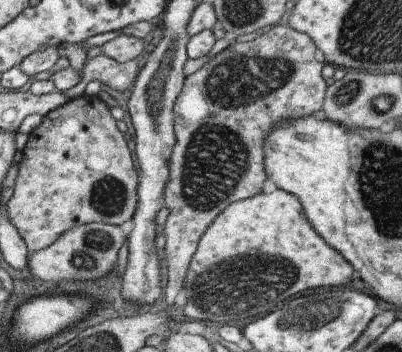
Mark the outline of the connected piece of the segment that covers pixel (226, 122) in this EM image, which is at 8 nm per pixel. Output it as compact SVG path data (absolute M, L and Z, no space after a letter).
M275 24L262 30L261 34L257 36L257 38L253 38L253 40L236 42L223 48L223 50L217 52L215 56L209 58L196 72L184 77L181 90L179 94L177 94L177 98L175 98L172 106L175 144L173 144L173 148L171 148L171 154L169 154L169 160L167 160L167 182L165 182L165 186L163 186L163 202L165 202L165 208L168 210L166 220L164 224L161 225L162 236L165 239L163 252L165 254L164 261L167 268L167 284L164 294L167 305L175 303L175 295L180 289L181 284L183 284L187 265L193 254L195 254L195 250L197 250L197 242L199 242L201 234L207 230L207 226L213 222L213 218L219 216L231 202L245 200L246 198L251 198L261 193L261 184L267 179L265 170L261 168L261 162L263 162L263 140L267 138L267 132L269 132L277 122L283 122L283 120L287 120L287 118L303 118L303 116L320 114L324 92L327 87L324 78L320 74L322 64L323 60L319 55L319 51L315 48L315 44L313 44L309 36L293 30L289 25L282 26L281 24Z

